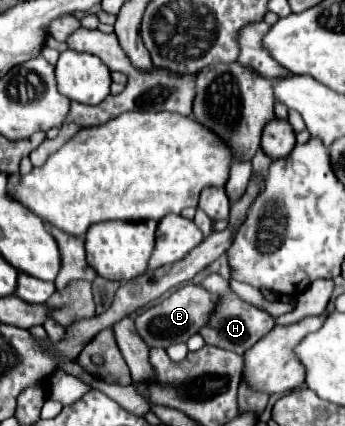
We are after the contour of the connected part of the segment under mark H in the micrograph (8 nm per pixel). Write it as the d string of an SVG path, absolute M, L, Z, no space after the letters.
M216 272L208 274L200 282L200 286L206 288L210 294L218 296L216 308L214 308L208 324L200 328L200 336L204 338L204 342L208 346L216 346L216 348L224 348L224 350L230 350L230 352L236 352L236 354L244 354L248 348L252 348L262 336L266 336L272 330L272 326L274 326L272 316L254 308L254 306L250 306L238 294L234 294L230 290L228 280L224 280L220 274L216 274Z

